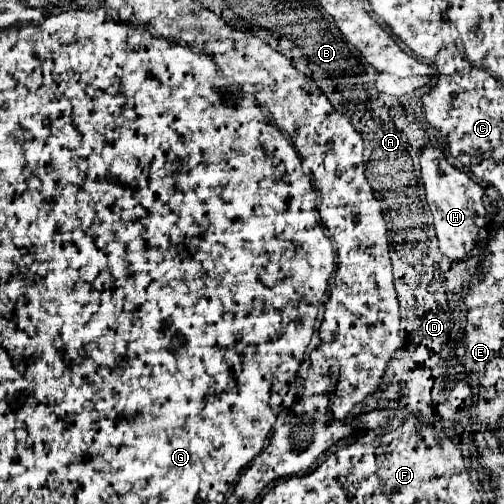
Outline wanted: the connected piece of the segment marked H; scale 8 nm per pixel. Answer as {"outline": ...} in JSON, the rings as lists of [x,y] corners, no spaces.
{"outline":[[[426,145],[420,155],[422,167],[422,183],[426,187],[426,201],[434,215],[434,229],[438,237],[438,247],[442,255],[450,259],[450,263],[460,263],[470,257],[470,251],[478,243],[478,233],[486,225],[486,209],[482,203],[484,189],[476,181],[472,181],[466,173],[452,167],[442,149]]]}

